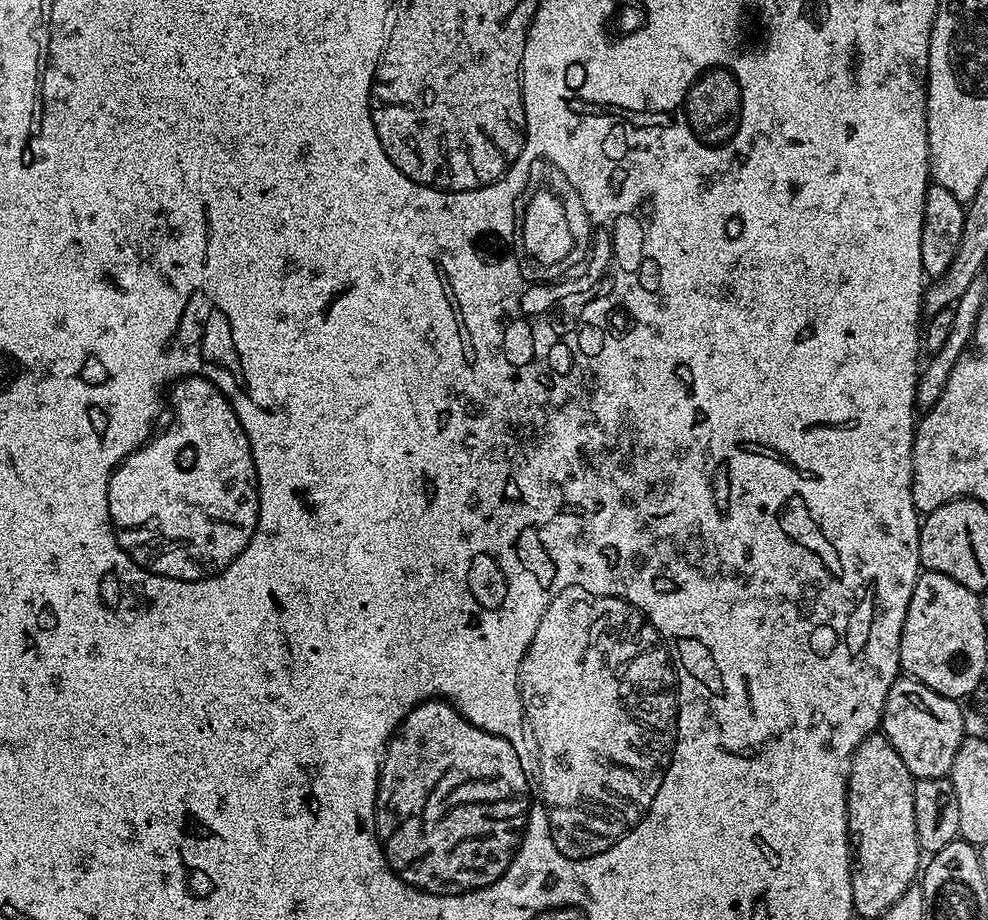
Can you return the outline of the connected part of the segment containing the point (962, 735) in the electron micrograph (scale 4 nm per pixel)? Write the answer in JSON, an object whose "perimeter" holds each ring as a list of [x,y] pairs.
{"perimeter":[[[898,678],[886,694],[882,734],[898,750],[916,780],[945,778],[951,773],[960,743],[966,738],[964,712],[957,701],[911,678]]]}

